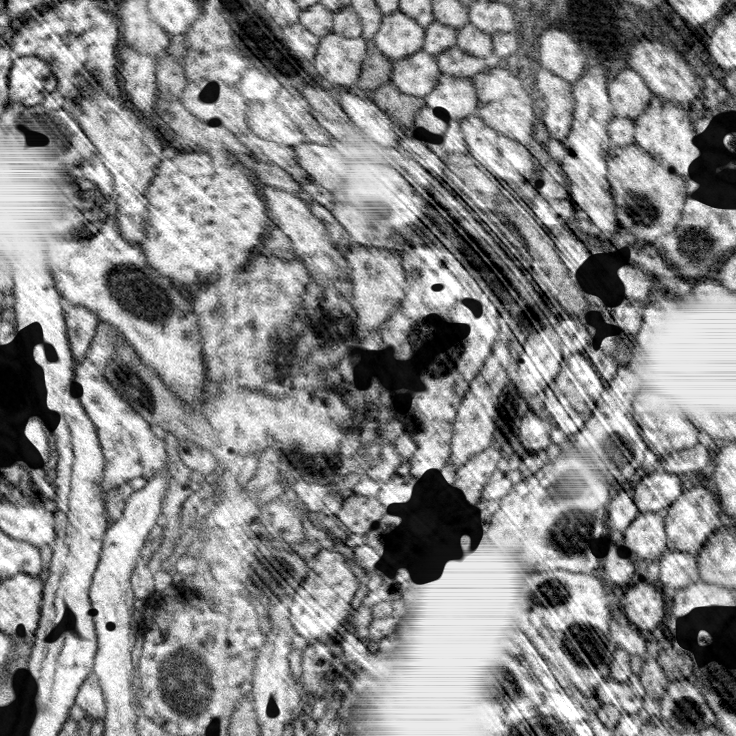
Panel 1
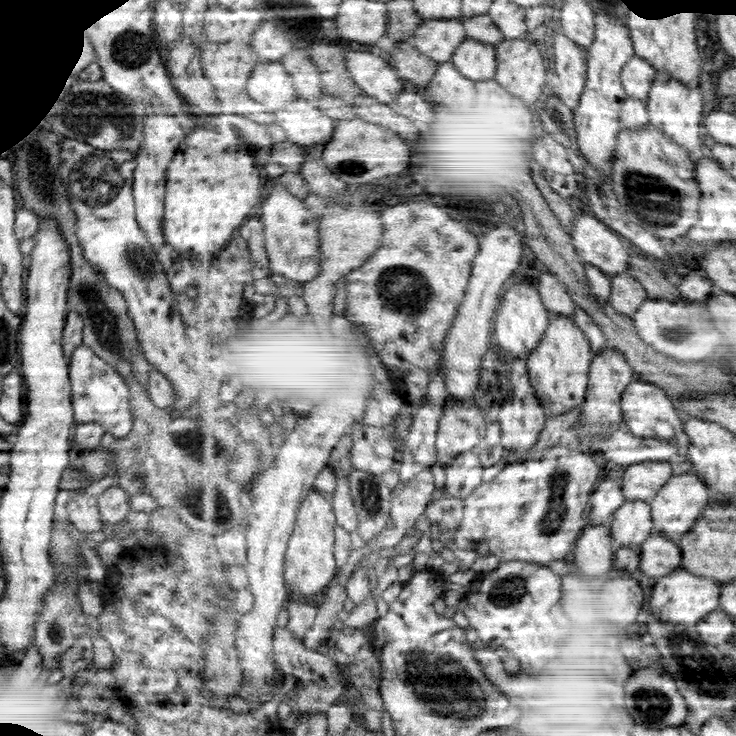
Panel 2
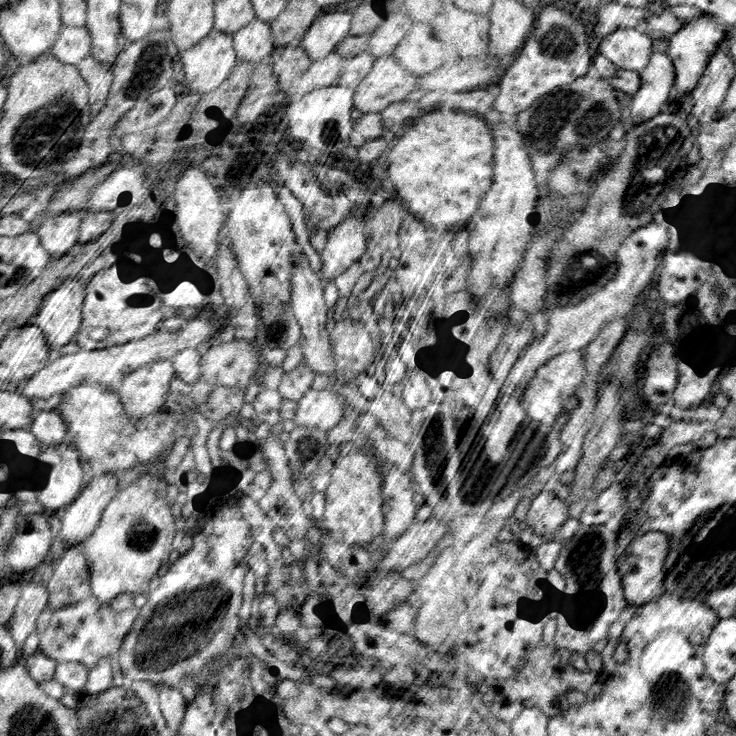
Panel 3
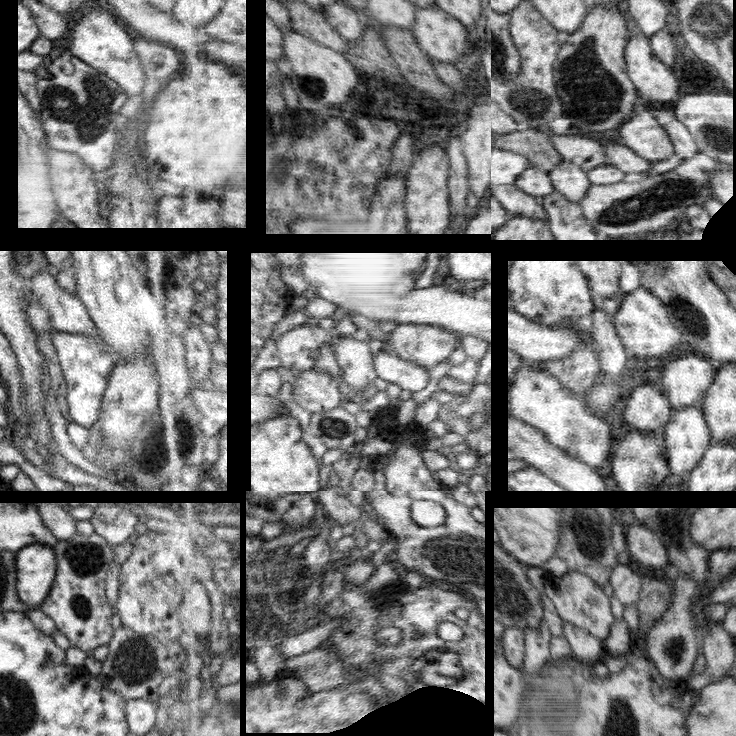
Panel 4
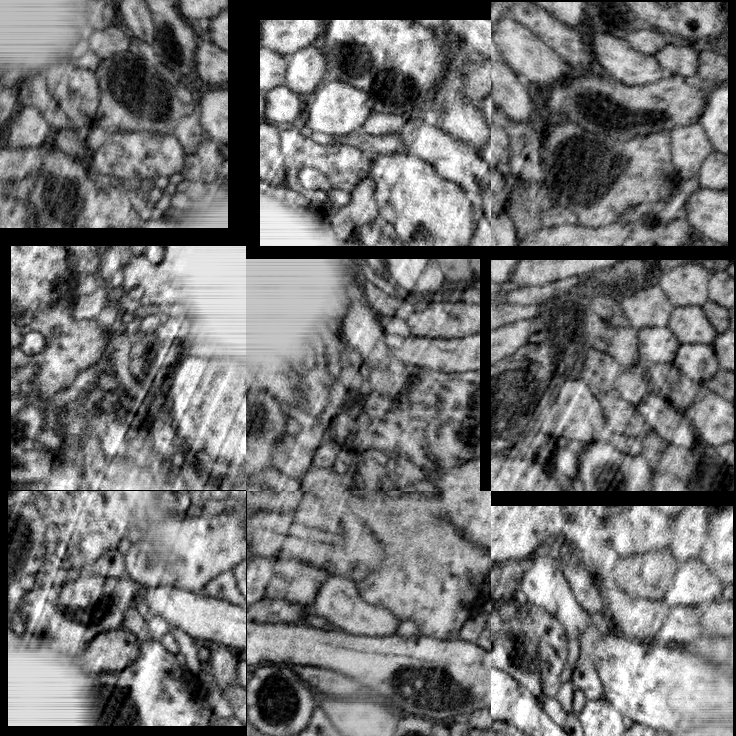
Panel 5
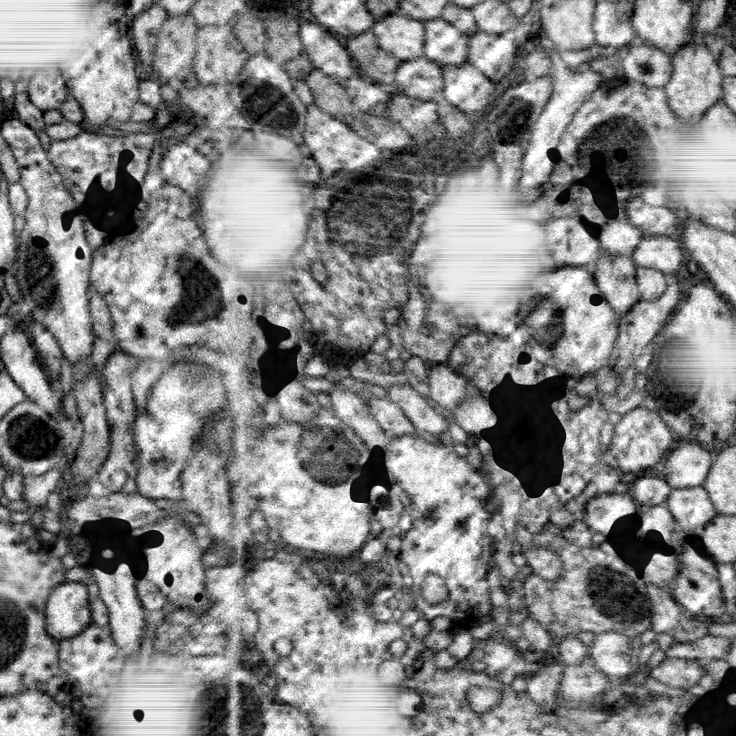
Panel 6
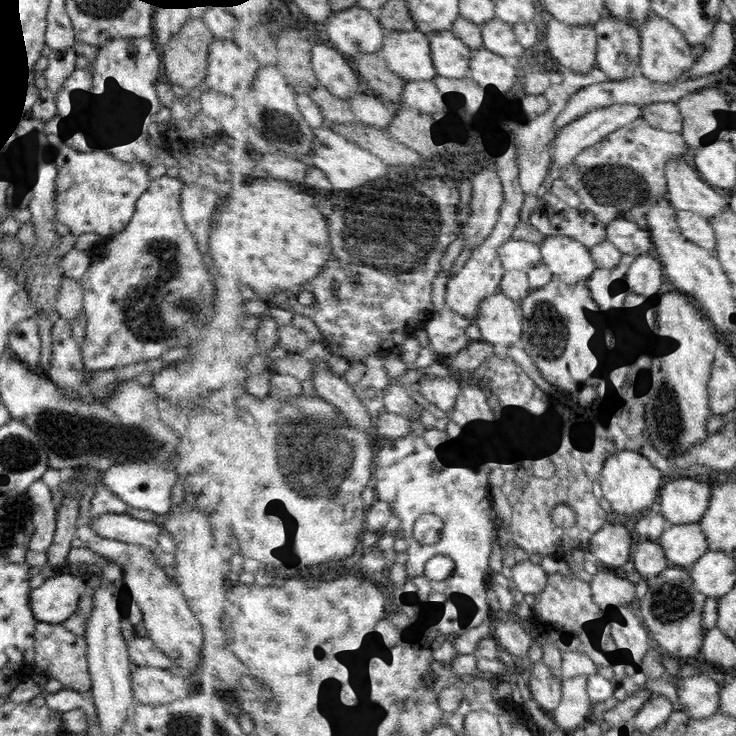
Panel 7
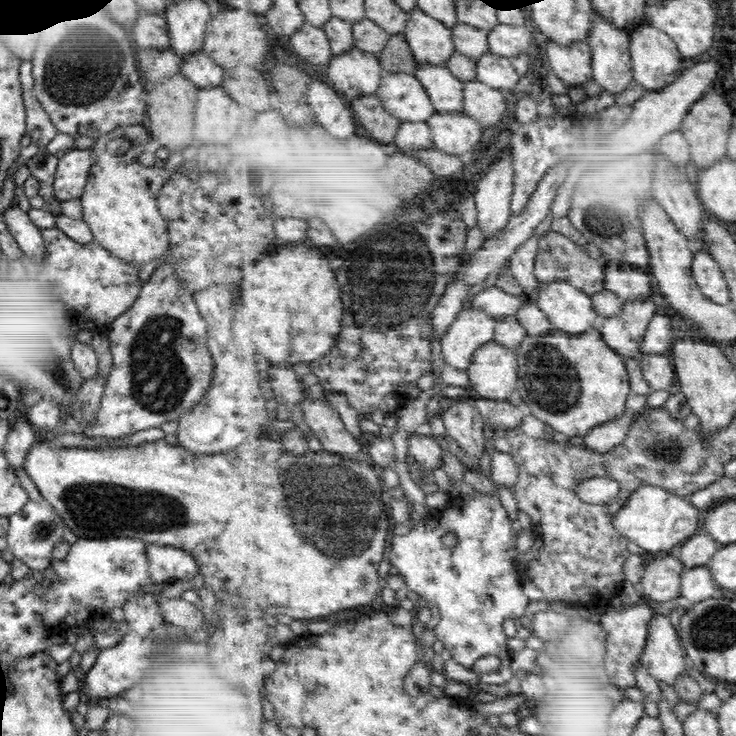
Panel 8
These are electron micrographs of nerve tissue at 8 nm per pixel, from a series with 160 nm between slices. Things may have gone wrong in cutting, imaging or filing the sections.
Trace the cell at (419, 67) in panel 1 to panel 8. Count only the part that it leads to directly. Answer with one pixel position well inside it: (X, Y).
(407, 97)

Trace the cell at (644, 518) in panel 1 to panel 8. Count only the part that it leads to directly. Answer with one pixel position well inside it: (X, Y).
(734, 566)

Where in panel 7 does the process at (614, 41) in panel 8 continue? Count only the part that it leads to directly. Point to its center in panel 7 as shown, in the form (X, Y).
(620, 45)

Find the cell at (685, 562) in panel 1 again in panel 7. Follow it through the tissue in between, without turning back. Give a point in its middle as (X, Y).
(716, 574)

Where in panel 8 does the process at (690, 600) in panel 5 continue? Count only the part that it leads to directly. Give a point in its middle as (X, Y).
(185, 19)

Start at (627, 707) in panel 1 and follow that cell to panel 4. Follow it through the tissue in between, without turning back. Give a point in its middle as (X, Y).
(580, 600)

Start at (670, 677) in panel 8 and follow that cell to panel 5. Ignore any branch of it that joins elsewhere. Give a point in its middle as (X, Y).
(111, 38)

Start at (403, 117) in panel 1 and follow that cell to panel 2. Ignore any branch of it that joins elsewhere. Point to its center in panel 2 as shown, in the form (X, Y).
(418, 69)

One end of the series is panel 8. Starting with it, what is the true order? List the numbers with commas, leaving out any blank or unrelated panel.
8, 7, 6, 5, 4, 3, 2, 1

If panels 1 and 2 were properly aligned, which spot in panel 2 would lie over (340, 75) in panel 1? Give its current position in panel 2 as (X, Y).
(363, 44)

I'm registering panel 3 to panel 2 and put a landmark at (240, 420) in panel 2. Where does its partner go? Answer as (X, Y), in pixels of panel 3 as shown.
(418, 411)

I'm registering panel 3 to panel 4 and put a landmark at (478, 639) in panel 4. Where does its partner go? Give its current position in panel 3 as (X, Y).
(190, 705)

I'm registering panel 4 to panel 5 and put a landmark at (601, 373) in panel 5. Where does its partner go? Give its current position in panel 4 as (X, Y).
(354, 45)

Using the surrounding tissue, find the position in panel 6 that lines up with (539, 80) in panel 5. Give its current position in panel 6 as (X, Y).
(691, 207)

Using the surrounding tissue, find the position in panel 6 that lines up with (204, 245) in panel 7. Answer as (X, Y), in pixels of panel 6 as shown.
(202, 228)

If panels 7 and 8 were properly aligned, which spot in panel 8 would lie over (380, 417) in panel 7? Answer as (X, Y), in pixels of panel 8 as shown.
(389, 486)

